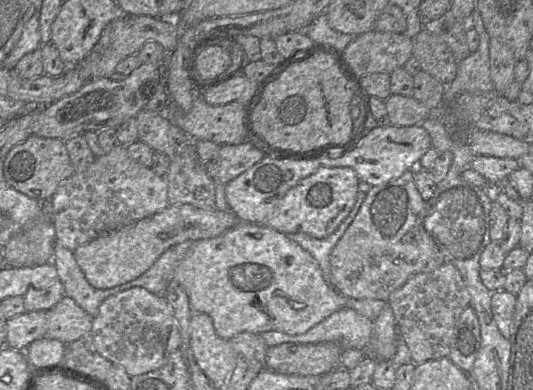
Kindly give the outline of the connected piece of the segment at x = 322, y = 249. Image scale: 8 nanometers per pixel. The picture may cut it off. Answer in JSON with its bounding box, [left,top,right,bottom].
[286,191,366,284]

